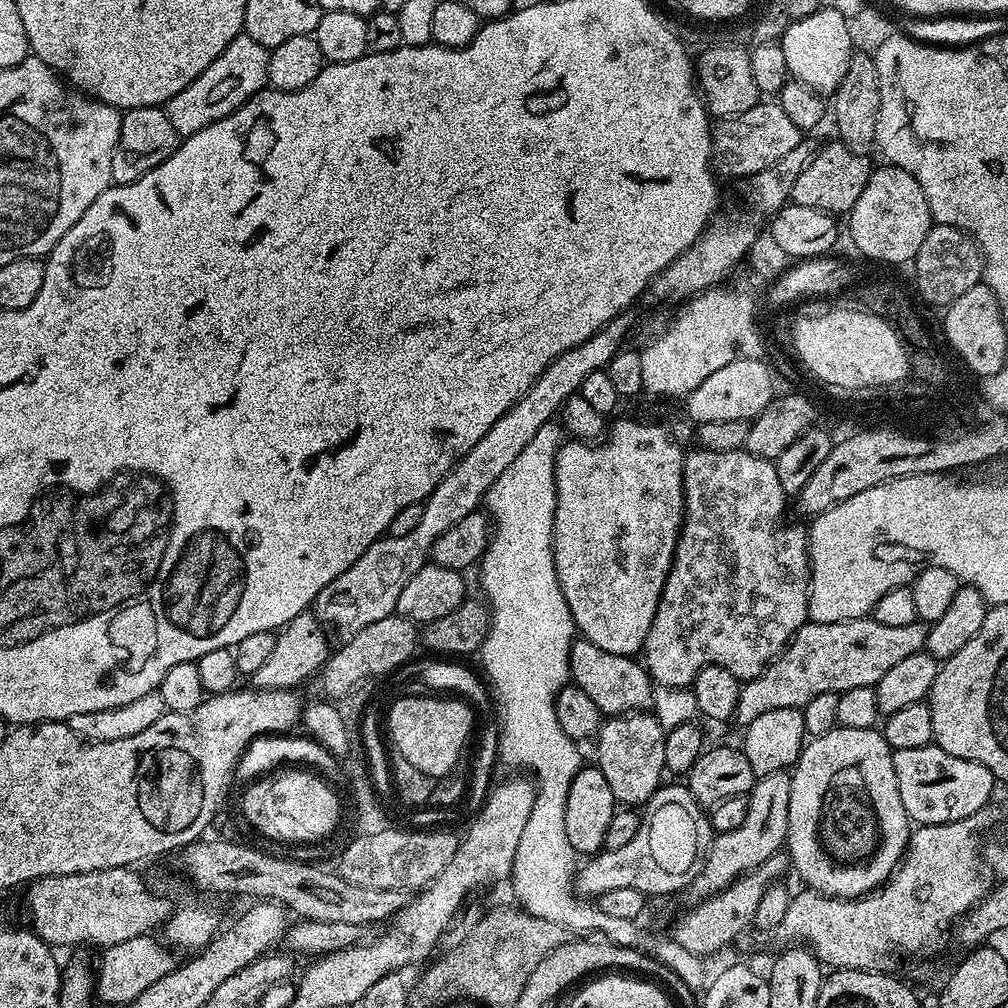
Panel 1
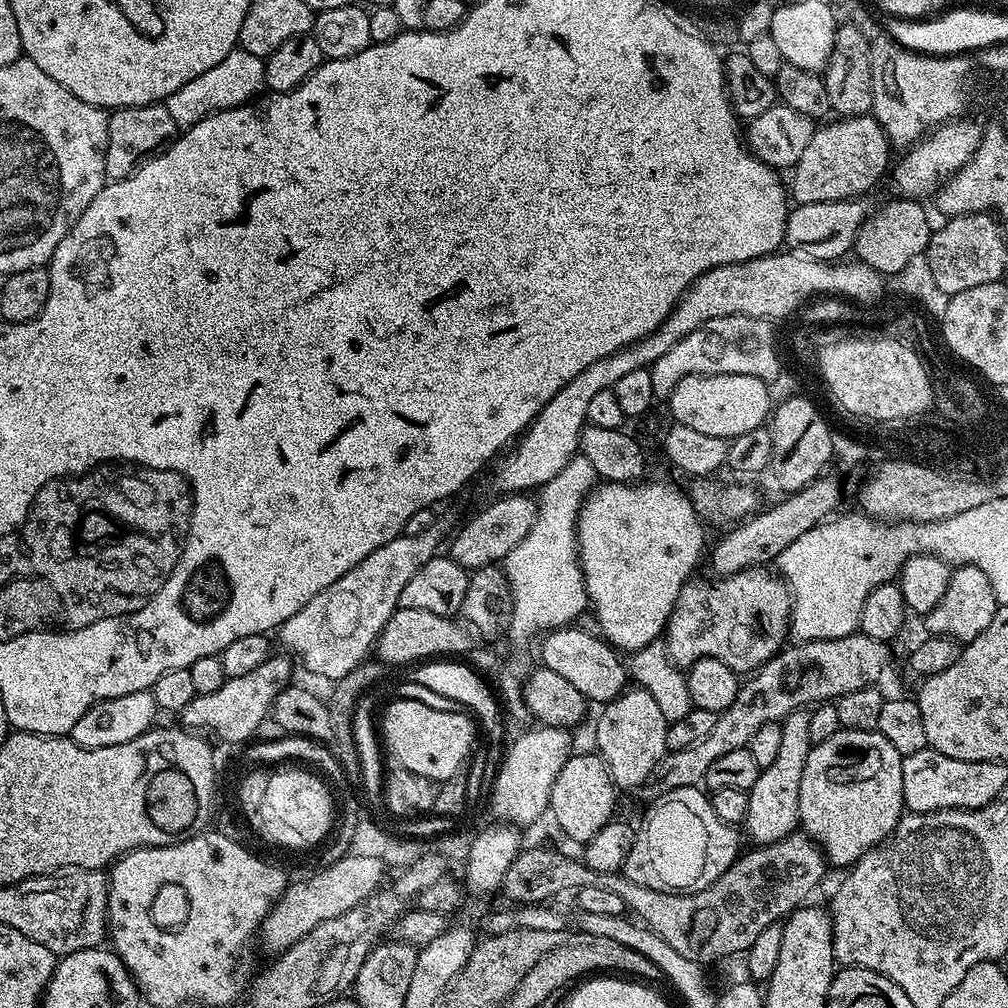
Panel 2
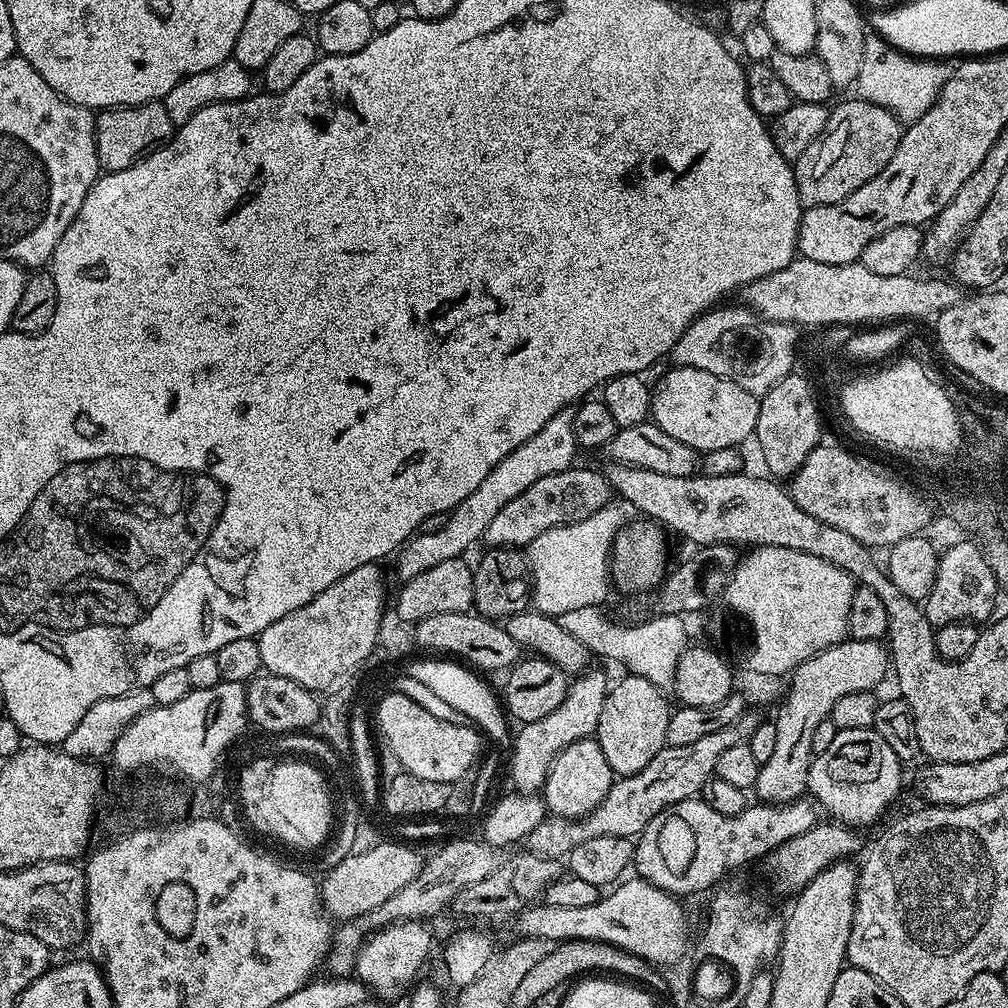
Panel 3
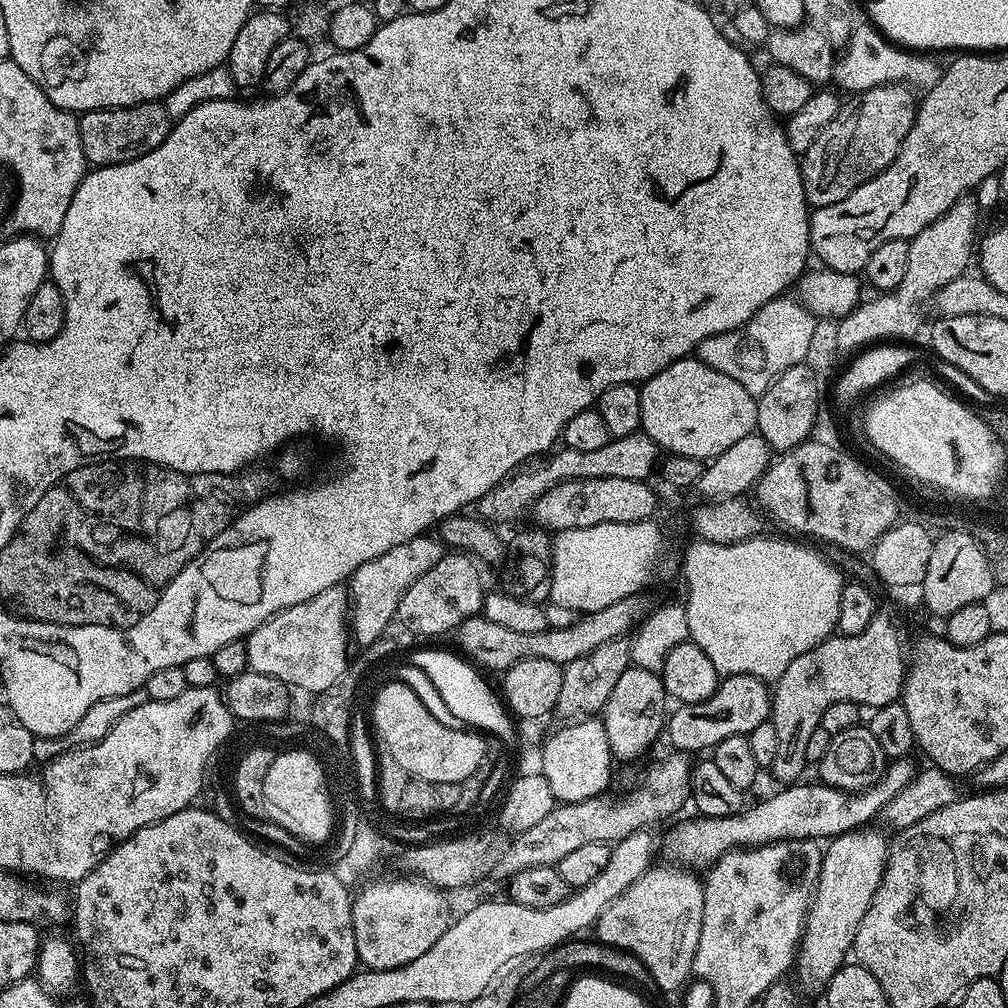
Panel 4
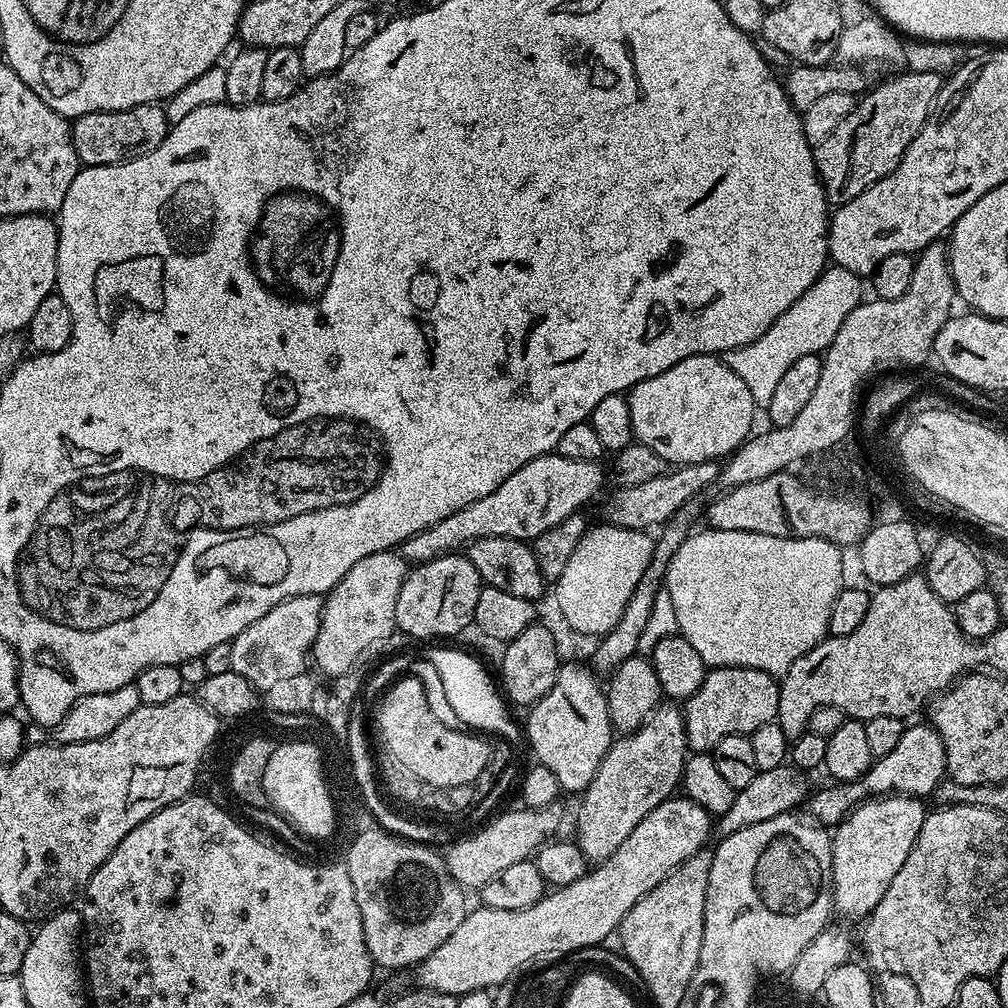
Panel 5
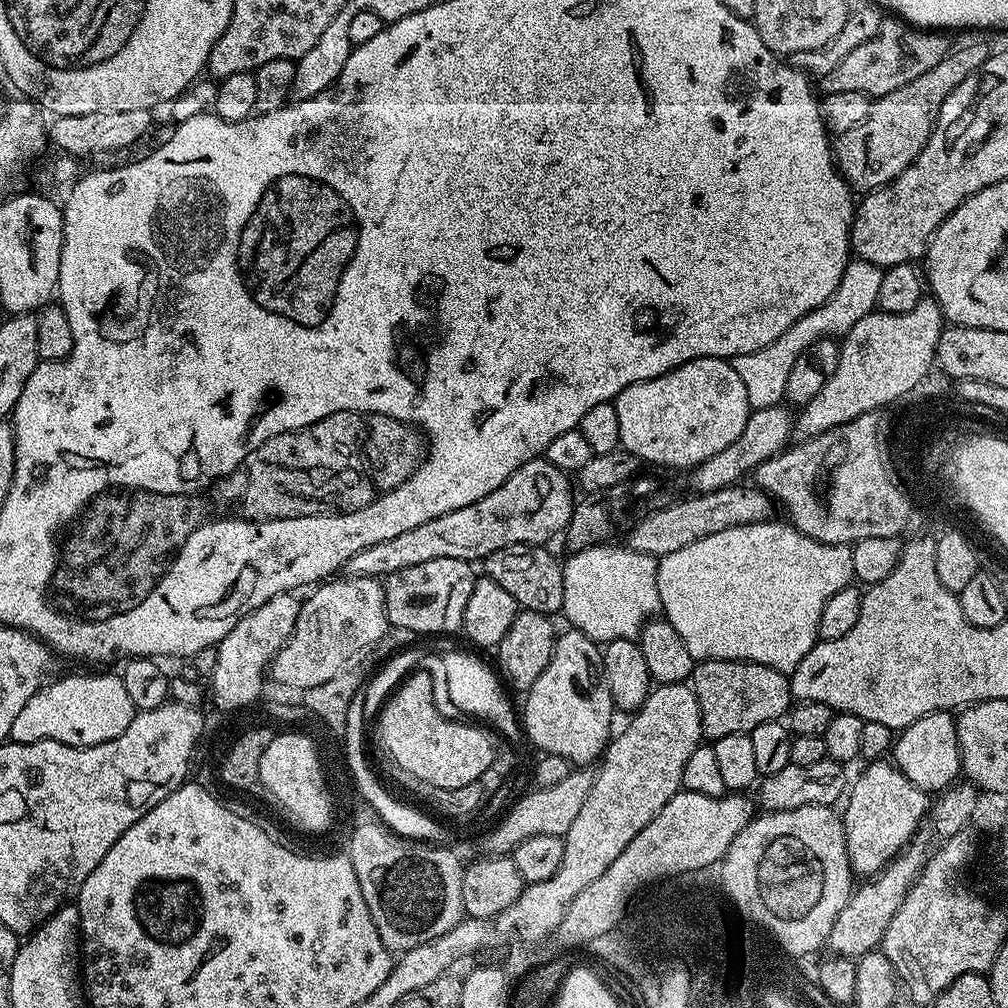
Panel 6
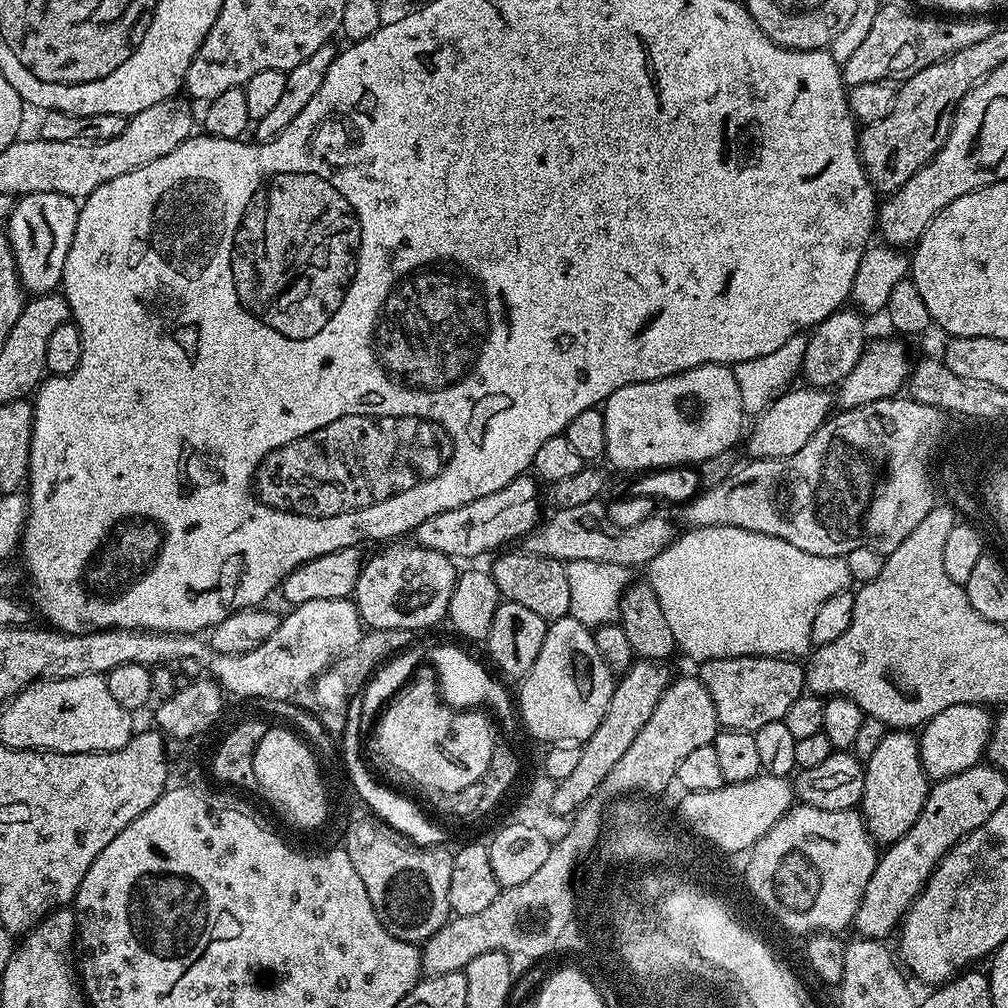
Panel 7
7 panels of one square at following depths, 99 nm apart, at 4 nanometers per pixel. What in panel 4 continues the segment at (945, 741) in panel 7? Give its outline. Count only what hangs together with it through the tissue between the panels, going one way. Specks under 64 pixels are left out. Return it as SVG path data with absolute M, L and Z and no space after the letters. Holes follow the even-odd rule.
M908 758L893 759L885 767L878 782L874 782L863 792L847 792L823 782L797 782L781 787L777 796L762 801L754 808L745 807L741 815L684 820L662 840L662 856L673 865L689 870L704 870L732 849L756 848L777 840L824 842L833 836L855 832L856 829L869 825L875 816L877 819L890 800L916 777L917 765L912 765L910 761Z

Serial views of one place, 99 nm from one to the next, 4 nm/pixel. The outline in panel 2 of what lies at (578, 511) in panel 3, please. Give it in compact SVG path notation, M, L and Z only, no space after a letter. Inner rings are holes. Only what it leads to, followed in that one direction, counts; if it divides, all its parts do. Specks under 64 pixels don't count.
M504 494L493 504L485 506L460 528L460 533L452 540L450 558L458 562L466 570L475 570L487 564L499 565L530 534L530 526L536 521L535 499L528 494Z

